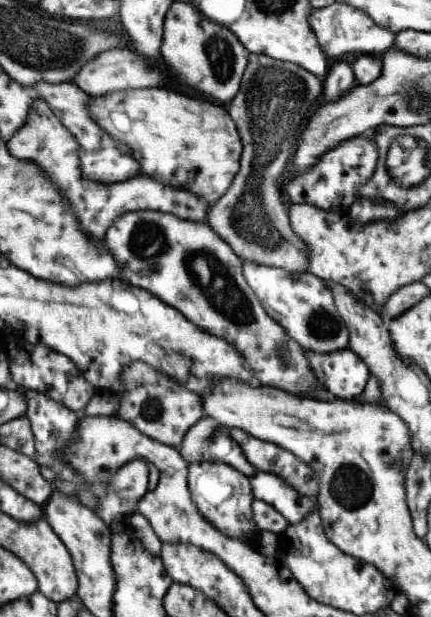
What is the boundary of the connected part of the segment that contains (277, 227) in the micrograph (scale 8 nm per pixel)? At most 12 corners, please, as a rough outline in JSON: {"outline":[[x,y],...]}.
{"outline":[[249,53],[226,103],[239,169],[203,222],[243,262],[307,272],[278,179],[320,78]]}

